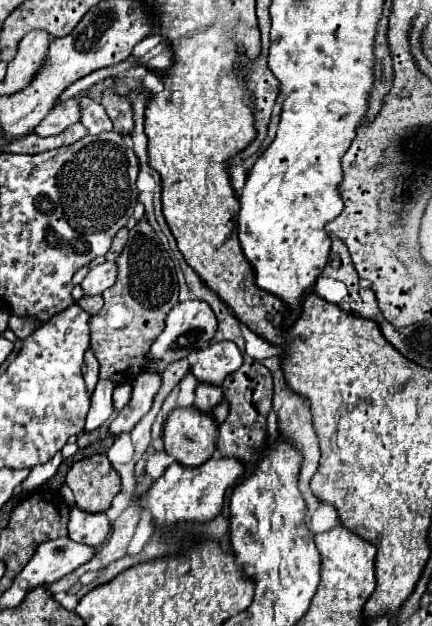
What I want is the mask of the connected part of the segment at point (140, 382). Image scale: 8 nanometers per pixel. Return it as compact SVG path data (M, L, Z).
M140 372L134 380L134 392L132 392L132 400L130 404L112 420L110 424L110 434L120 436L122 432L128 432L134 428L134 424L148 412L148 408L152 406L152 400L156 396L156 392L160 390L162 378L160 372Z

